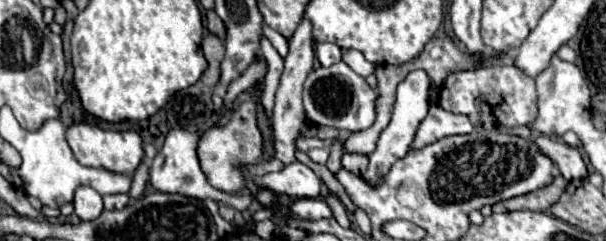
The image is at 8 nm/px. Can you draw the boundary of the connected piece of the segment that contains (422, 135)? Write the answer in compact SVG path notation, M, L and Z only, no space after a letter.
M429 106L425 120L417 128L417 136L413 138L411 150L425 148L425 144L433 144L451 134L469 134L469 132L473 132L473 126L467 116L445 112L439 106Z

